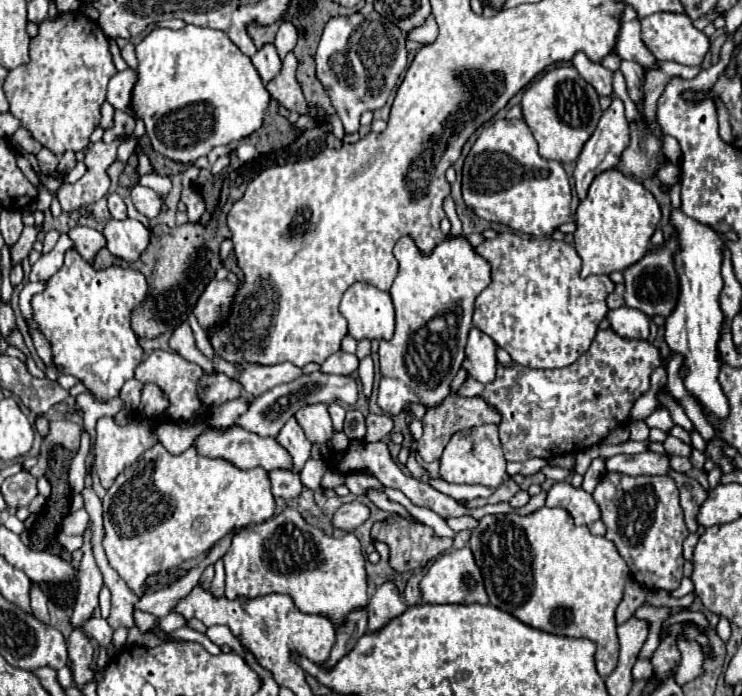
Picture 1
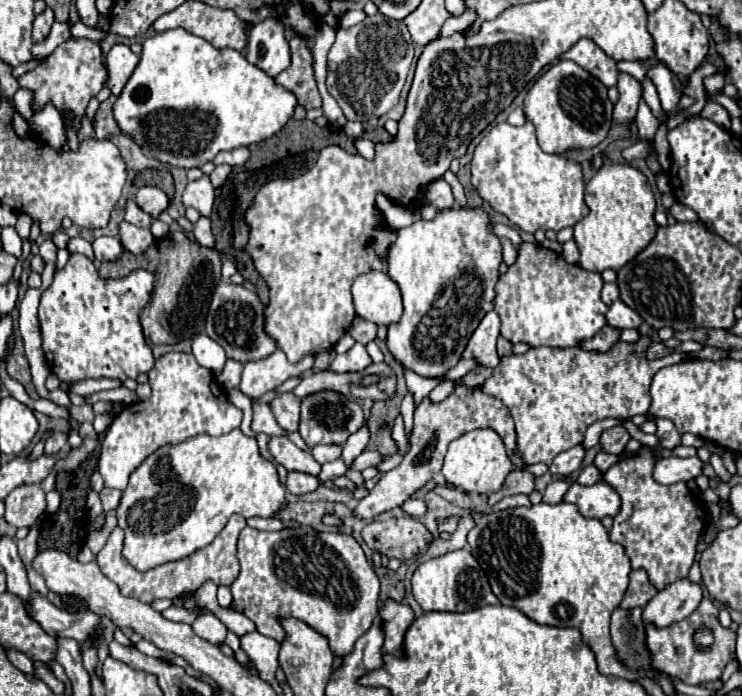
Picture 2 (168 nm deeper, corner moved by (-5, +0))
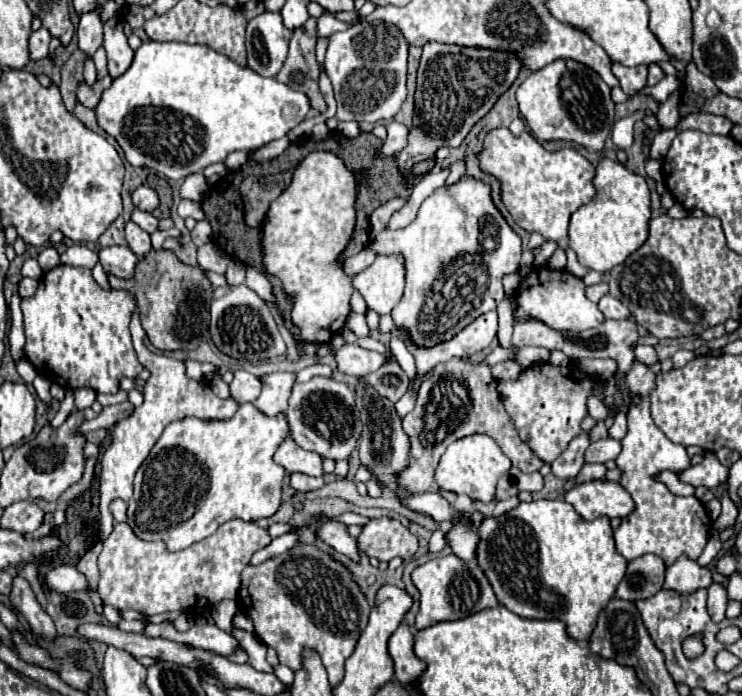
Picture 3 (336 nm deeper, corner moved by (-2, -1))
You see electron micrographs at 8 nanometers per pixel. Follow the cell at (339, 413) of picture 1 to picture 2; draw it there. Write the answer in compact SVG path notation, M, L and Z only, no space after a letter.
M315 445L313 447L313 457L317 463L327 463L327 461L335 461L341 457L341 445Z

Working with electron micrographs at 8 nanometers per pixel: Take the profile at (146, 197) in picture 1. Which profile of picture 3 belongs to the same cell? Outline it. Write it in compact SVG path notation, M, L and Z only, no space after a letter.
M142 184L132 192L132 202L144 212L154 212L158 208L158 194L150 186Z

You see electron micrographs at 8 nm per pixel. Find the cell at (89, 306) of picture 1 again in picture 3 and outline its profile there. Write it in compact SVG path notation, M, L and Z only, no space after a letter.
M56 266L42 274L34 296L22 300L24 314L24 356L40 376L62 388L92 388L102 394L116 394L120 378L136 378L142 364L136 358L130 338L130 316L136 298L126 290L100 288L88 268Z

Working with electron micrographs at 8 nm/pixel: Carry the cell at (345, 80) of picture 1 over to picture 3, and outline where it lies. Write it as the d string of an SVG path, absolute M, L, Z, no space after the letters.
M362 22L346 32L334 34L326 50L324 70L334 86L338 112L326 124L334 128L338 120L378 122L394 118L408 94L406 58L408 42L394 24Z

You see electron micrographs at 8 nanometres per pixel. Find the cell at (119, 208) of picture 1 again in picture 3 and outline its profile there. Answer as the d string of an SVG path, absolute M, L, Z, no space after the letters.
M134 210L132 220L134 220L142 230L146 230L148 234L152 234L152 232L156 232L156 230L158 230L158 218L156 218L156 216L152 216L150 212Z

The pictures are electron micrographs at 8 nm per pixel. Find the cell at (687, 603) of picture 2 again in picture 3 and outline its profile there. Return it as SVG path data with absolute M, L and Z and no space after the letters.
M684 554L682 558L678 558L678 562L668 566L664 588L690 594L690 592L696 592L698 588L708 588L710 584L712 584L710 568L700 566L696 560L686 558Z

